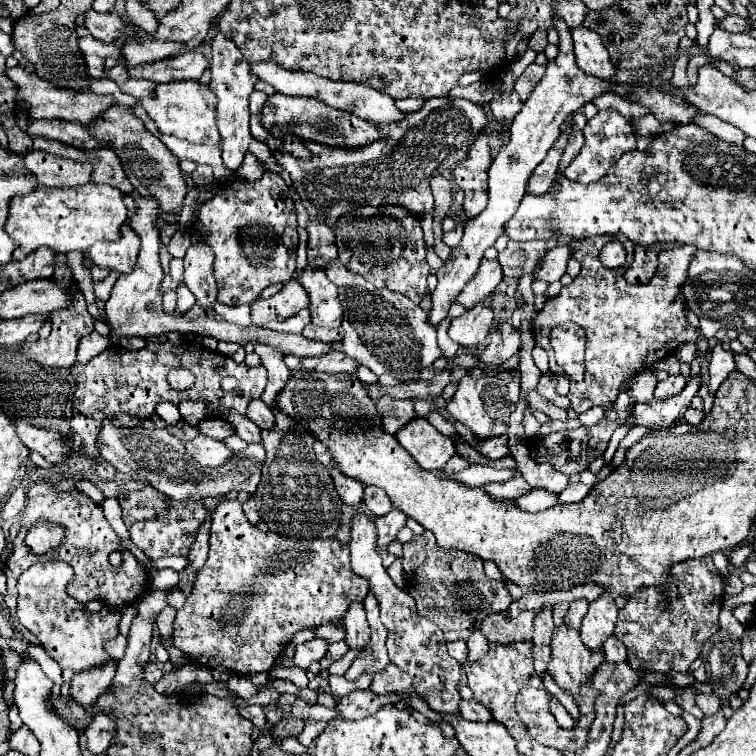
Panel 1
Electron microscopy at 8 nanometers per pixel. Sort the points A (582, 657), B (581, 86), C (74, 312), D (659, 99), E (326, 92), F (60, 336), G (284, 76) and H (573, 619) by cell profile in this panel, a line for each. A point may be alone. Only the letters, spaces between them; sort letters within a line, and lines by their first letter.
A
B D
C F
E G
H

